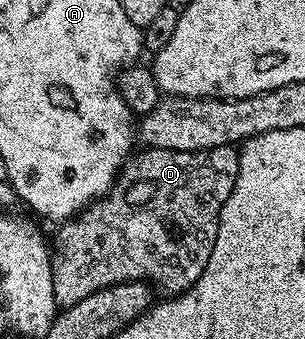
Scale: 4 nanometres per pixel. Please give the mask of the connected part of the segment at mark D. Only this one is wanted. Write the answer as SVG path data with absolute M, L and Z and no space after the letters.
M219 146L209 150L195 150L194 152L178 152L177 150L153 150L141 149L133 153L120 169L120 175L116 182L108 189L108 193L102 198L97 198L86 209L81 210L75 218L67 219L59 223L56 234L56 248L54 244L54 257L52 259L52 279L54 280L54 296L61 307L78 304L78 300L86 300L94 292L102 288L117 286L123 282L147 282L157 291L161 290L164 296L179 296L185 294L190 287L202 276L206 268L206 260L210 260L210 252L214 252L214 240L218 236L218 220L226 200L236 183L238 176L238 164L240 163L241 151L236 146Z

